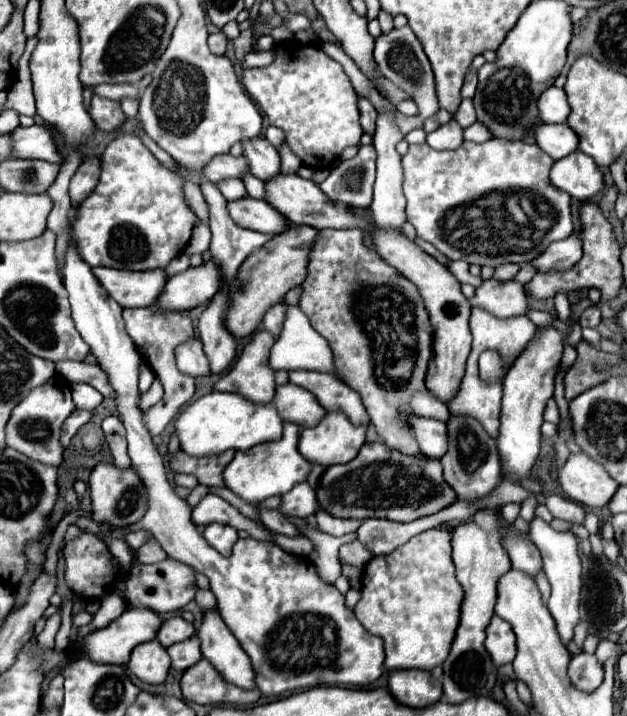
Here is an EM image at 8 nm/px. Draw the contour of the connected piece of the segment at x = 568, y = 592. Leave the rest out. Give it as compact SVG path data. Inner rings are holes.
M534 517L528 529L530 541L540 549L542 561L544 561L544 573L552 585L552 597L548 601L548 609L556 621L558 633L562 637L562 643L566 645L574 637L574 625L580 619L580 599L582 599L582 563L578 557L578 539L566 531L556 531L540 517Z

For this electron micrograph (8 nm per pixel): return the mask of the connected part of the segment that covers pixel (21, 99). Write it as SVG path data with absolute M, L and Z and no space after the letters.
M36 36L28 38L25 51L20 57L20 63L18 63L14 85L8 89L8 97L6 97L5 102L5 109L16 109L20 115L30 115L30 117L34 117L36 107L34 107L28 59L30 59L37 43L38 38Z

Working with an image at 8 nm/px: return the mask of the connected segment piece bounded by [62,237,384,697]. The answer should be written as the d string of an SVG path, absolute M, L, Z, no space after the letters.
M74 237L68 241L64 261L62 277L72 307L72 319L82 339L90 345L90 351L98 357L100 367L110 375L110 383L116 391L114 401L126 427L128 455L148 489L148 513L128 527L126 533L148 529L168 557L190 565L210 579L210 589L218 599L218 613L240 647L250 655L262 695L284 695L318 685L362 687L374 683L382 675L384 665L382 639L360 625L354 613L344 605L344 595L340 595L336 587L326 587L326 583L322 583L310 559L290 555L274 543L262 543L250 537L238 539L232 555L222 557L198 533L190 519L192 509L172 491L164 459L142 423L142 409L138 405L138 365L142 355L138 355L138 347L126 333L122 307L110 299L90 265L82 261Z

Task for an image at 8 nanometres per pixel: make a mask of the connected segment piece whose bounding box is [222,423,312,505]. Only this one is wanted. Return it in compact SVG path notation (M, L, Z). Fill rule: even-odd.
M284 423L282 439L262 443L262 445L254 445L254 447L246 449L246 451L236 451L234 459L222 471L224 487L228 487L240 499L256 505L256 503L262 503L268 497L284 495L294 485L306 481L312 465L298 451L298 431L300 431L298 425Z

